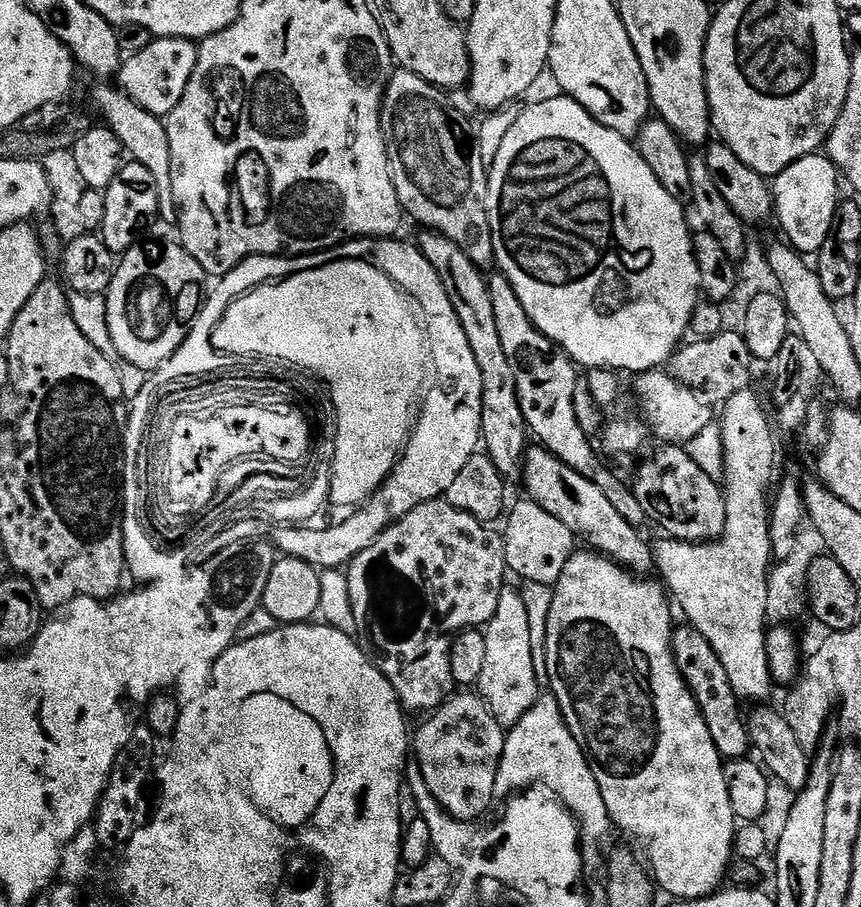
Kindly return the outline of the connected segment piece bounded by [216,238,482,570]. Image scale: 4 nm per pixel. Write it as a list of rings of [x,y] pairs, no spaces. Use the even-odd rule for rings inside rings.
[[[353,238],[326,252],[314,252],[307,256],[290,256],[290,262],[292,263],[292,266],[288,266],[290,276],[284,276],[284,280],[280,278],[278,280],[280,284],[276,280],[268,280],[268,290],[264,290],[264,286],[262,286],[262,290],[258,288],[258,292],[246,292],[238,298],[238,302],[230,302],[227,310],[222,314],[222,320],[216,327],[216,350],[221,354],[250,354],[252,366],[278,366],[278,368],[292,372],[288,366],[278,364],[280,362],[278,356],[306,366],[308,368],[308,402],[296,414],[324,414],[326,426],[328,426],[328,416],[330,416],[330,436],[338,436],[338,430],[340,430],[340,436],[376,434],[376,440],[378,440],[378,436],[386,436],[382,440],[392,440],[392,436],[398,436],[396,440],[408,442],[406,458],[400,464],[400,468],[396,470],[394,478],[390,478],[390,486],[386,486],[378,494],[372,494],[374,498],[372,496],[368,498],[372,502],[370,504],[366,502],[366,506],[364,506],[366,510],[362,512],[362,516],[356,516],[350,524],[344,524],[338,530],[332,530],[330,534],[314,534],[316,540],[296,540],[296,542],[292,540],[290,542],[284,538],[288,534],[278,532],[278,543],[275,547],[285,557],[305,560],[307,564],[311,564],[317,570],[340,570],[351,564],[352,559],[363,548],[370,546],[375,537],[379,536],[385,528],[390,527],[404,513],[414,510],[418,504],[439,499],[448,493],[451,483],[458,478],[458,470],[462,470],[462,466],[466,466],[466,462],[470,462],[470,458],[477,455],[482,444],[480,439],[482,373],[478,371],[478,362],[474,359],[474,350],[470,350],[470,342],[466,342],[466,330],[462,330],[462,322],[458,322],[458,314],[454,314],[450,294],[446,294],[446,286],[442,286],[442,278],[438,278],[434,266],[430,262],[426,262],[426,258],[420,253],[419,247],[415,243],[403,244],[400,238]],[[272,312],[281,312],[280,320],[284,323],[284,333],[281,336],[279,330],[276,329],[276,316]]]

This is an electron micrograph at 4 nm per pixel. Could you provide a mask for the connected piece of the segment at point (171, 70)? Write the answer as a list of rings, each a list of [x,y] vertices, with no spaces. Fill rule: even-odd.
[[[165,36],[153,39],[146,50],[128,56],[118,69],[119,87],[138,106],[142,106],[150,114],[167,118],[178,106],[182,94],[186,94],[186,86],[194,74],[197,45],[191,40],[183,40],[177,36]]]

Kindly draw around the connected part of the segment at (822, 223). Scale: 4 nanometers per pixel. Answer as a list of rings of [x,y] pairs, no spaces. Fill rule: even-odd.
[[[812,153],[795,160],[786,170],[777,175],[772,182],[774,216],[786,234],[785,239],[804,256],[819,253],[829,236],[833,216],[840,201],[838,194],[837,169],[824,168],[826,158],[823,153]]]

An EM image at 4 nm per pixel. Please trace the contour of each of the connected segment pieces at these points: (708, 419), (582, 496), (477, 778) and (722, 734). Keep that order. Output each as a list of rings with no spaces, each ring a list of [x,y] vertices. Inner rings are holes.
[[[653,370],[641,372],[635,377],[636,396],[640,399],[639,411],[646,421],[651,435],[656,436],[668,446],[687,446],[698,436],[699,431],[706,430],[706,426],[713,423],[714,412],[706,403],[704,397],[694,390],[682,386],[667,370]],[[644,411],[644,412],[643,412]]]
[[[543,446],[529,447],[524,457],[524,475],[522,484],[528,487],[527,495],[542,511],[552,514],[554,518],[565,524],[566,529],[573,532],[576,538],[588,540],[587,547],[607,556],[615,564],[622,565],[628,572],[641,578],[648,578],[656,572],[656,560],[652,557],[652,544],[644,541],[641,529],[630,526],[618,511],[614,510],[613,503],[602,494],[601,490],[592,481],[588,481],[582,474],[570,466],[563,464],[552,452]]]
[[[453,694],[414,732],[414,761],[441,806],[453,818],[475,822],[496,800],[494,786],[506,729],[488,713],[479,695]]]
[[[683,627],[673,631],[672,653],[692,697],[698,702],[706,730],[710,730],[710,738],[714,738],[714,746],[725,761],[745,759],[749,755],[750,744],[746,739],[746,716],[743,711],[740,713],[741,701],[730,686],[730,678],[726,678],[726,670],[722,670],[722,662],[718,662],[718,654],[714,654],[714,646],[710,646],[696,628]]]

